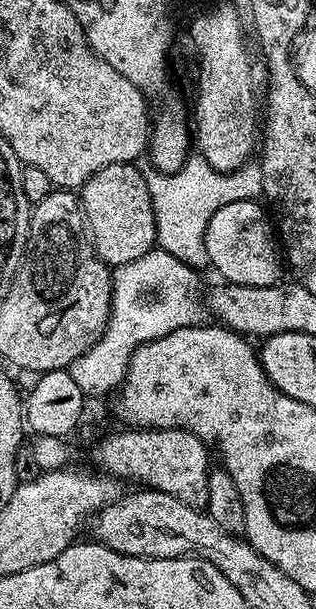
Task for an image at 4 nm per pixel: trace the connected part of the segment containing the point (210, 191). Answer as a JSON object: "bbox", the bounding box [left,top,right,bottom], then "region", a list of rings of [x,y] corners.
{"bbox":[146,154,263,270],"region":[[[199,154],[190,155],[183,167],[174,172],[146,175],[147,190],[153,199],[153,213],[160,251],[173,254],[179,262],[198,270],[209,264],[205,235],[207,222],[219,206],[227,202],[257,200],[263,190],[263,174],[257,162],[243,163],[233,171],[212,168]]]}

